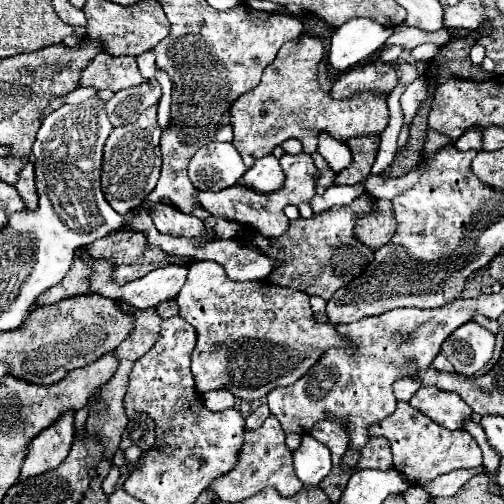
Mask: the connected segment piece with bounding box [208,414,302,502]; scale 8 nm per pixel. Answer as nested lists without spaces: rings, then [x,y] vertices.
[[[270,414],[260,428],[246,430],[244,434],[246,436],[244,436],[244,444],[240,448],[242,452],[236,462],[236,468],[232,468],[232,472],[228,472],[228,476],[216,478],[212,482],[212,486],[208,488],[208,492],[212,492],[214,496],[218,496],[224,502],[240,502],[268,487],[275,488],[284,497],[298,493],[302,488],[302,483],[295,474],[292,452],[288,450],[288,446],[284,442],[284,430],[280,428],[280,422],[276,420],[276,416]]]

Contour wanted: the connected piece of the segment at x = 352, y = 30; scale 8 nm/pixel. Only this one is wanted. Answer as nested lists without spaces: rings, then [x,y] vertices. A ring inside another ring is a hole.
[[[352,18],[332,34],[330,70],[332,74],[346,72],[352,64],[366,60],[384,46],[392,28],[384,28],[370,18]]]

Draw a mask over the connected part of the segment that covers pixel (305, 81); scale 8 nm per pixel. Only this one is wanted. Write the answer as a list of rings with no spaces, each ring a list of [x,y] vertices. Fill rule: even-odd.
[[[302,34],[288,40],[276,60],[264,70],[262,82],[250,92],[242,94],[230,106],[230,124],[234,126],[234,148],[240,152],[246,168],[258,158],[272,154],[274,146],[288,138],[298,138],[306,154],[318,148],[318,134],[328,132],[336,140],[346,142],[360,134],[378,134],[388,126],[388,106],[384,96],[362,92],[346,100],[334,100],[318,84],[318,64],[324,60],[324,44],[320,38]]]

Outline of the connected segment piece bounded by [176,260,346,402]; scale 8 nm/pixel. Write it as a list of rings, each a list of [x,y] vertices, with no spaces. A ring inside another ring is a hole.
[[[210,260],[192,262],[188,266],[188,280],[182,286],[180,294],[176,296],[180,306],[180,318],[190,322],[196,328],[198,340],[194,346],[194,380],[198,392],[208,390],[230,390],[236,398],[242,400],[260,400],[272,388],[290,386],[298,378],[306,374],[310,366],[314,366],[320,356],[332,346],[344,346],[344,338],[334,332],[332,324],[324,324],[312,316],[310,298],[292,288],[274,286],[268,280],[256,282],[234,282],[228,280],[224,268]]]

